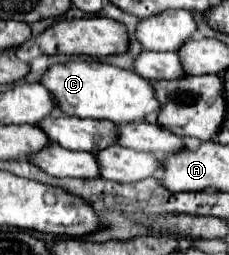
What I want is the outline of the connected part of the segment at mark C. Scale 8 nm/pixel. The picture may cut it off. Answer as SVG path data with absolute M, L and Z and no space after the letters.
M67 62L55 64L45 72L41 84L53 94L61 112L79 118L111 120L115 124L145 120L149 114L159 110L155 88L151 80L141 78L133 70L123 70L101 62Z

